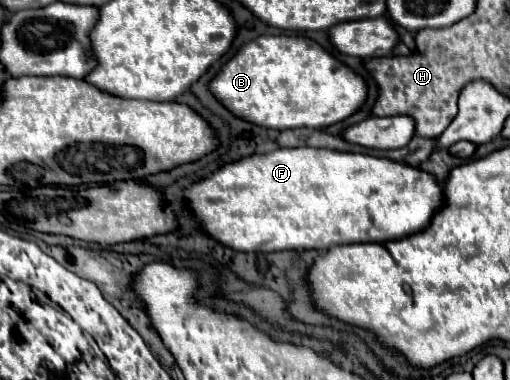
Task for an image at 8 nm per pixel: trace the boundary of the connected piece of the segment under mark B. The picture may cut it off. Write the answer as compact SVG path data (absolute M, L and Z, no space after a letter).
M262 35L254 41L248 41L240 51L222 65L220 73L210 81L210 93L236 117L242 121L266 127L266 129L322 129L344 121L352 113L360 109L366 101L368 89L360 75L356 75L350 67L332 57L326 49L322 49L316 41L306 37L286 37L286 35Z

